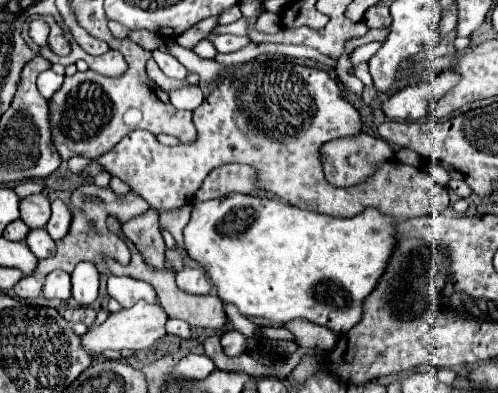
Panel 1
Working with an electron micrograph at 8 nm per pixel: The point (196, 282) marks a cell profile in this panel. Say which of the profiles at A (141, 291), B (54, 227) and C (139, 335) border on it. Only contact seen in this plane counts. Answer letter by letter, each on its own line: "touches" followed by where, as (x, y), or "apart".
A: apart
B: apart
C: apart

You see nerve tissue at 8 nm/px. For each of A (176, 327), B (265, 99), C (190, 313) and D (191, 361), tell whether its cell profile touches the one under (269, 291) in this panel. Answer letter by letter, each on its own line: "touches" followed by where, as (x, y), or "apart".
A: apart
B: touches (332, 215)
C: touches (218, 296)
D: apart

